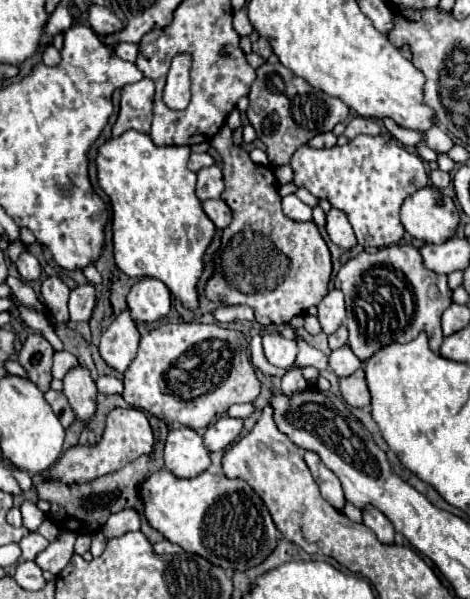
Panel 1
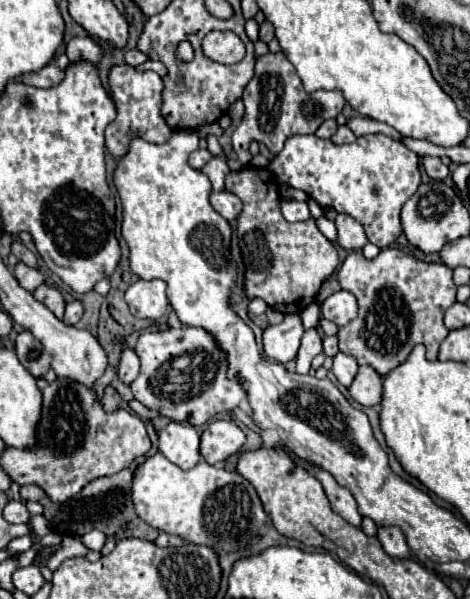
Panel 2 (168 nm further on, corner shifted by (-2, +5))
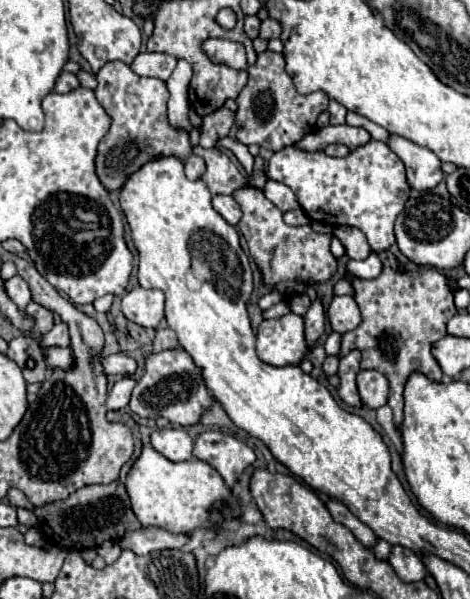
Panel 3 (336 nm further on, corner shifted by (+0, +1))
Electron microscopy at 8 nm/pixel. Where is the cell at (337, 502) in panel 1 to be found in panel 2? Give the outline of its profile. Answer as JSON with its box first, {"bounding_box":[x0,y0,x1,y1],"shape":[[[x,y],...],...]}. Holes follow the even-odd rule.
{"bounding_box":[313,468,361,528],"shape":[[[315,468],[313,474],[315,474],[315,478],[323,484],[323,490],[325,490],[325,494],[327,494],[327,498],[329,498],[329,502],[331,502],[331,508],[333,508],[341,518],[345,518],[349,524],[353,524],[353,526],[359,528],[359,526],[361,526],[361,516],[359,516],[359,512],[357,512],[357,502],[355,502],[353,494],[351,494],[347,488],[339,486],[329,472],[325,472],[325,470],[321,470],[321,468]]]}

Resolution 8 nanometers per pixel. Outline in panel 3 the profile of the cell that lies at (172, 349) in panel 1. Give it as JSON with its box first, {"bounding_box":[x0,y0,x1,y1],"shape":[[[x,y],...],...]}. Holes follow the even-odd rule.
{"bounding_box":[129,346,215,428],"shape":[[[179,346],[145,356],[145,372],[133,388],[129,408],[143,418],[163,416],[171,424],[187,428],[199,424],[201,416],[213,406],[213,402],[215,398],[205,384],[203,368],[199,368],[193,358]]]}

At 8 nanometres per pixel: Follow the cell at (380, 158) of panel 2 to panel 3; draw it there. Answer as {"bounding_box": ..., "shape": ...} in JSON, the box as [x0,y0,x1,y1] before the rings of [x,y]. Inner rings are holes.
{"bounding_box":[267,140,411,252],"shape":[[[377,140],[357,146],[343,158],[327,156],[323,150],[305,152],[285,146],[269,158],[267,176],[287,184],[311,220],[333,228],[347,224],[363,230],[373,252],[389,250],[395,244],[393,224],[411,194],[405,164],[385,142]]]}

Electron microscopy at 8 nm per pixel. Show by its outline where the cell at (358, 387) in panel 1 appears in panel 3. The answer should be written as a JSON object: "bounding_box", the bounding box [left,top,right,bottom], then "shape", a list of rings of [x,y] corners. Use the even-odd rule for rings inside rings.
{"bounding_box":[357,370,389,408],"shape":[[[361,370],[357,374],[357,388],[363,406],[379,408],[387,404],[389,396],[389,382],[387,378],[377,370]]]}

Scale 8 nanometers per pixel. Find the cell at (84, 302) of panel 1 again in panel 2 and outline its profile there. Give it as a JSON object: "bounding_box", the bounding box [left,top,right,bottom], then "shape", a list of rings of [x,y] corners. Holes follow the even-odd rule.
{"bounding_box":[63,300,83,326],"shape":[[[77,300],[69,302],[69,304],[67,304],[67,308],[65,308],[63,324],[67,324],[67,326],[77,324],[77,322],[79,322],[79,318],[81,318],[81,314],[83,314],[83,306],[81,306],[81,302],[77,302]]]}

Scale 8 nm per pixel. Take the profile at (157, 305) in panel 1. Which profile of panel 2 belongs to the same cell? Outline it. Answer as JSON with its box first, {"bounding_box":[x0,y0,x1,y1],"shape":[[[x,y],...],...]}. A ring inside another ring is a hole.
{"bounding_box":[125,280,169,320],"shape":[[[137,280],[131,284],[125,292],[125,302],[131,314],[137,318],[159,320],[169,306],[165,288],[167,284],[163,280]]]}

